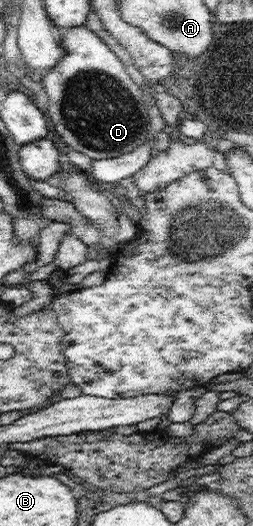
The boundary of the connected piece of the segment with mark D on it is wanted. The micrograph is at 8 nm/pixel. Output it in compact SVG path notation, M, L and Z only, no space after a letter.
M85 25L62 30L61 48L63 48L63 52L65 52L63 53L63 57L61 57L61 63L57 63L57 67L53 67L52 70L43 72L41 87L48 95L49 107L47 107L47 111L49 111L49 117L51 118L51 129L61 136L64 143L67 143L67 145L73 147L73 149L92 157L94 160L105 160L109 158L118 158L119 156L132 152L136 147L139 147L142 143L151 139L153 133L149 118L149 102L139 86L131 80L131 77L125 70L126 68L123 66L123 63L121 63L117 55L112 53L111 49L103 43L101 38L99 38L99 35L95 35L95 33L93 33L91 29L87 29Z

